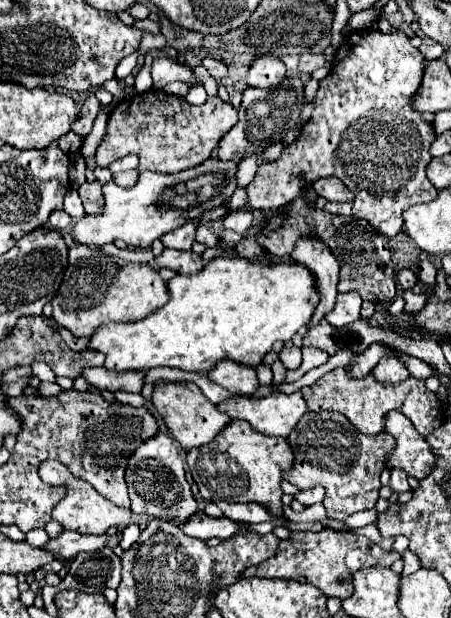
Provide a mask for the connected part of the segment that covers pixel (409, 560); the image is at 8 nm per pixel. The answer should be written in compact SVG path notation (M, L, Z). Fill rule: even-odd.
M406 550L406 552L404 552L402 560L404 560L404 570L402 570L402 576L408 576L408 574L412 574L412 572L416 572L416 570L420 568L418 558L416 558L410 550Z

